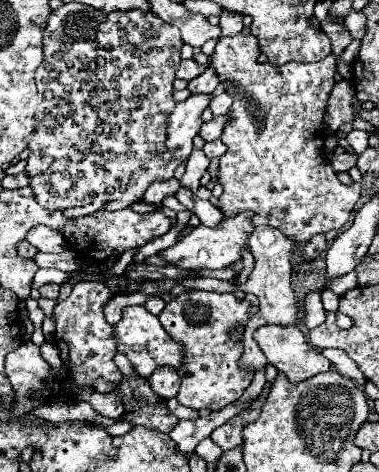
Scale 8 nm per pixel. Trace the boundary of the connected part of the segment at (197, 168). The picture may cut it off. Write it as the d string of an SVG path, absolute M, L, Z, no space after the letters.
M193 149L191 157L187 159L187 171L185 171L185 175L181 177L181 183L183 183L185 187L191 187L193 193L197 193L197 189L199 189L199 179L201 179L201 175L205 173L207 167L209 167L209 159L205 157L205 153Z

